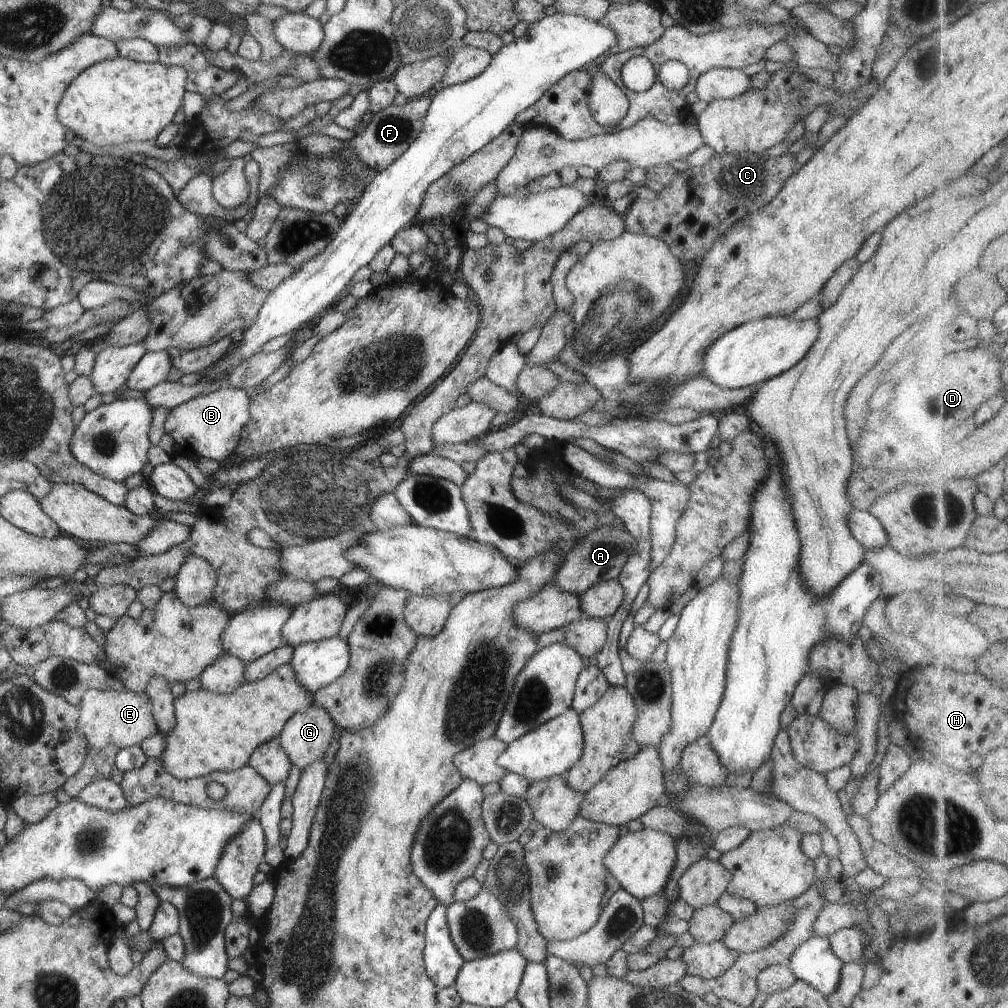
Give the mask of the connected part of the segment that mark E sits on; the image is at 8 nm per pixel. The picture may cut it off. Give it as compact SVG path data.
M90 689L79 702L80 716L77 727L84 733L90 748L100 750L114 743L120 749L139 745L147 736L159 731L153 715L153 700L144 693L128 689L96 690Z

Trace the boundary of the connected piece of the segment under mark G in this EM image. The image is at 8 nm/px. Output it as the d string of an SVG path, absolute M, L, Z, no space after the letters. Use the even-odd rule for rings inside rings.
M312 702L307 711L295 712L286 721L282 732L278 736L282 748L292 761L292 766L297 766L302 770L311 762L322 759L328 750L332 736L334 736L334 725L329 712L316 702Z

